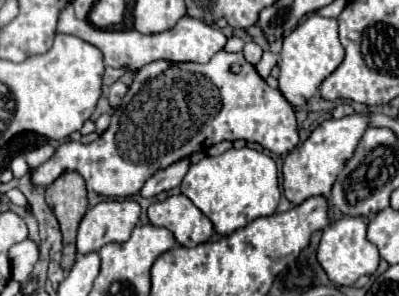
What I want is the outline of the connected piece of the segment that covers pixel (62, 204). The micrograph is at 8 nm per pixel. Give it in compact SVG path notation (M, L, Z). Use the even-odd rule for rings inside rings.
M78 173L60 175L52 185L46 187L46 203L54 211L64 237L60 265L64 271L70 271L70 267L76 261L78 223L82 221L82 215L86 213L88 207L84 179Z

